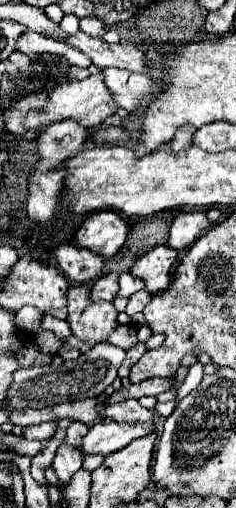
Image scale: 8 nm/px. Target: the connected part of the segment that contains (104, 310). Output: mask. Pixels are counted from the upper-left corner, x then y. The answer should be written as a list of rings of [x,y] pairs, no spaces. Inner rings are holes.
[[[71,285],[67,299],[67,323],[81,341],[101,343],[119,325],[117,311],[109,301],[91,301],[89,285]]]

